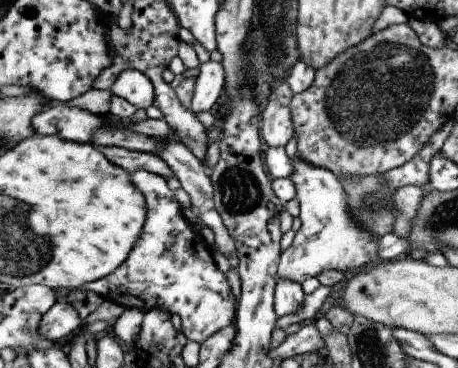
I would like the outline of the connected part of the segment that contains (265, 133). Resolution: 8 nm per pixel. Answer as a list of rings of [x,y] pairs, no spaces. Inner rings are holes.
[[[288,83],[275,88],[268,98],[265,110],[260,114],[260,137],[269,148],[285,147],[294,137],[289,103],[294,93]]]

